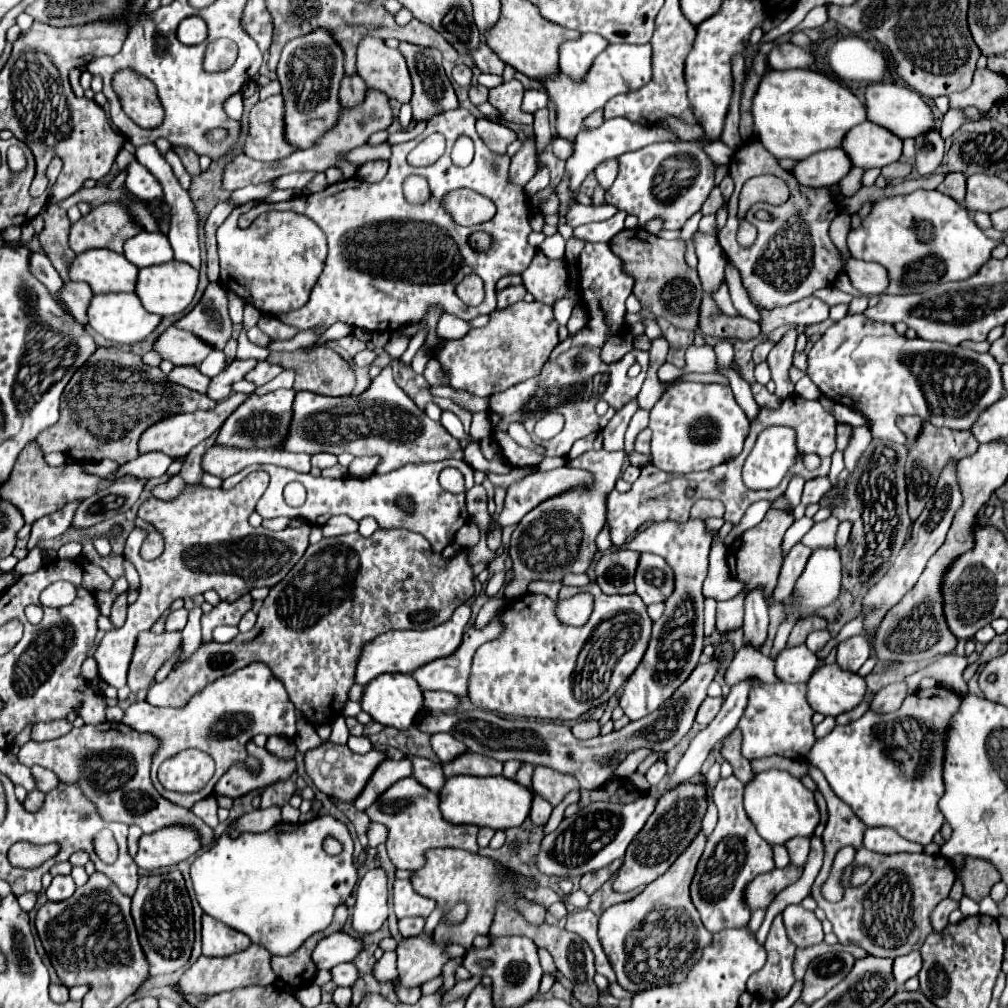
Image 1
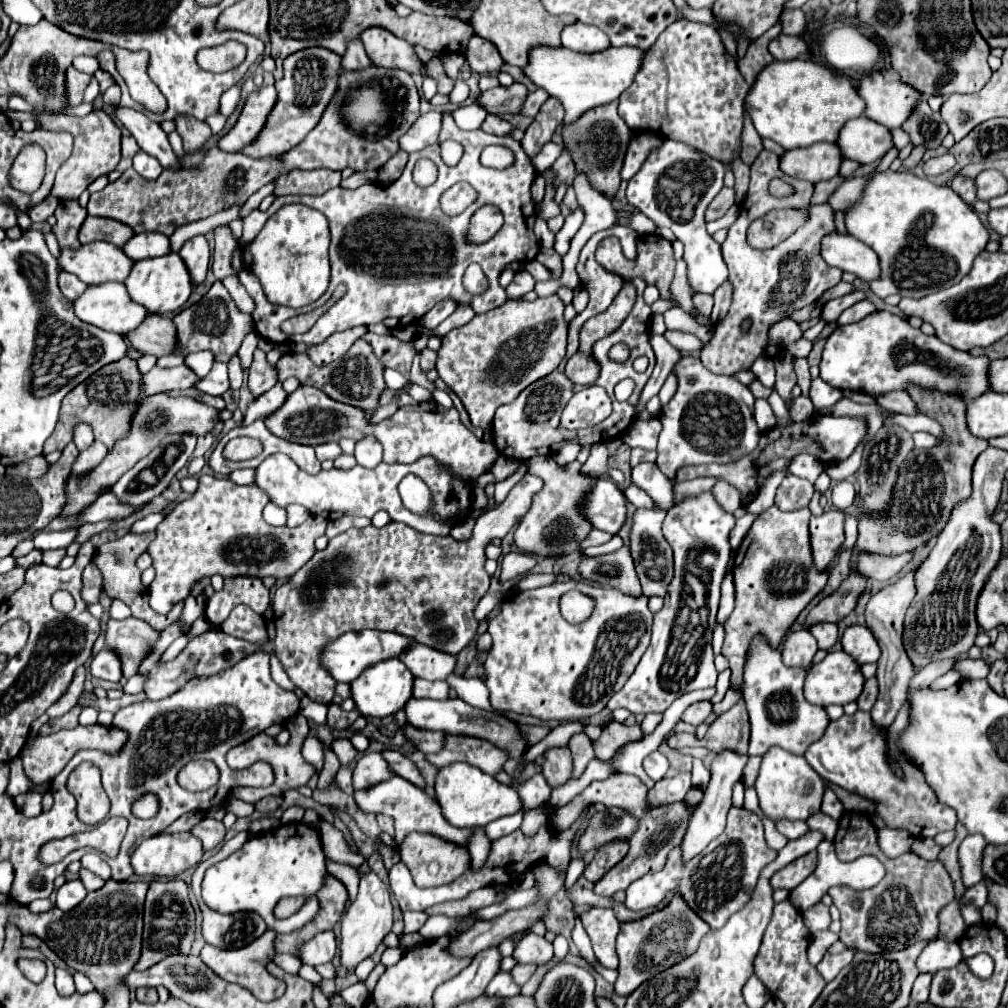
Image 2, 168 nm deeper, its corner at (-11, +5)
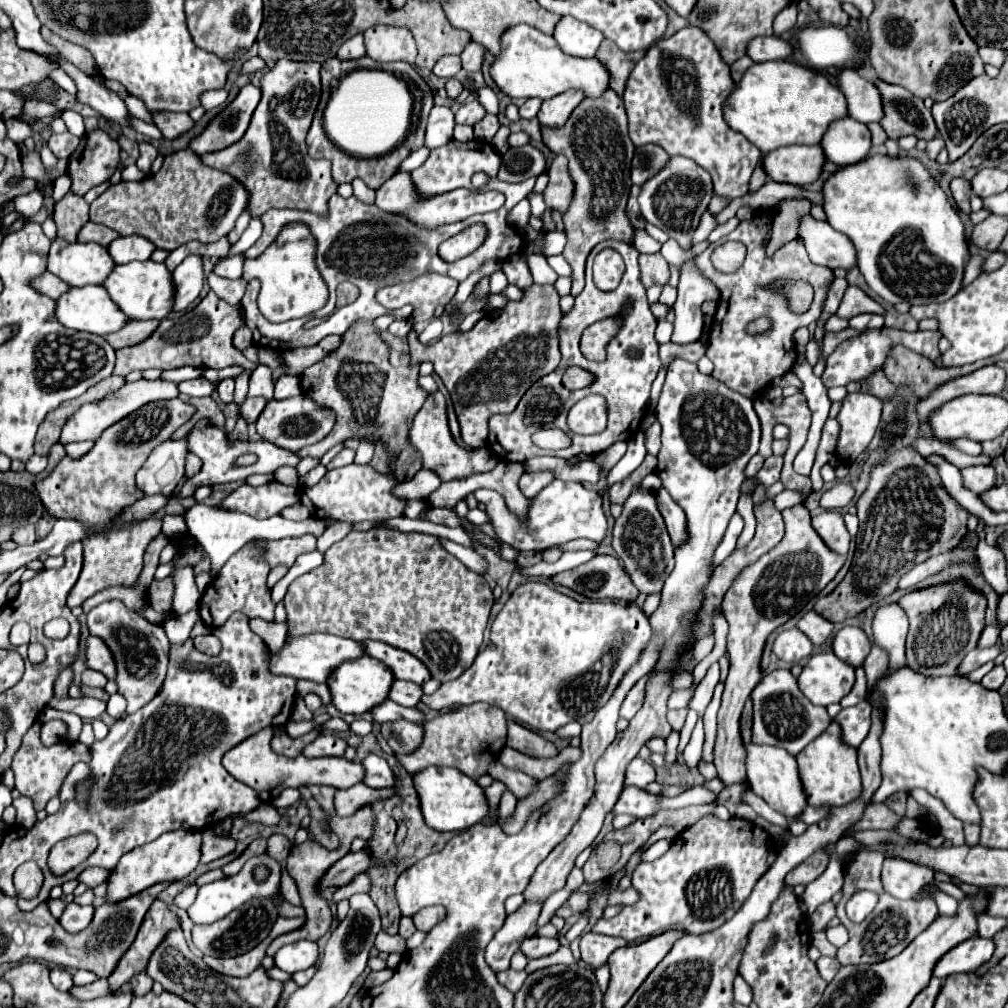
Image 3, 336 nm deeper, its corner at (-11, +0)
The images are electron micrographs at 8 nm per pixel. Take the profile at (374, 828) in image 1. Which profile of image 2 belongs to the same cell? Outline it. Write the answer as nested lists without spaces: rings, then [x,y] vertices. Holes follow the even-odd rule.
[[[321,823],[319,827],[319,837],[321,837],[321,845],[327,857],[331,857],[333,861],[339,863],[349,863],[353,867],[359,867],[364,862],[365,858],[355,853],[343,839],[341,831],[337,831],[333,825],[329,823]]]

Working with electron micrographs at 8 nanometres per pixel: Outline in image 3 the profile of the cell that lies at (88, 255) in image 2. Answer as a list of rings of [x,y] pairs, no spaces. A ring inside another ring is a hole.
[[[61,238],[51,242],[47,270],[59,276],[69,286],[103,284],[105,276],[113,272],[113,258],[101,244],[65,242]]]

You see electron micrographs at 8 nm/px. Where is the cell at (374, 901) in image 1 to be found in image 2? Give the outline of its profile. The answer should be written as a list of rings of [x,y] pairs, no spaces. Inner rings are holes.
[[[367,873],[365,877],[361,877],[357,899],[345,909],[341,919],[341,935],[339,935],[341,967],[355,969],[363,959],[371,957],[377,945],[383,941],[383,937],[391,931],[391,925],[393,925],[393,907],[391,907],[389,889],[375,873]]]

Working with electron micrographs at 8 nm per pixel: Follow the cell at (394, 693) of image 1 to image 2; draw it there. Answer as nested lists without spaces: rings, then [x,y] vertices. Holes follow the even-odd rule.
[[[385,659],[371,667],[367,667],[353,683],[351,683],[351,699],[355,701],[355,707],[365,717],[389,717],[403,709],[405,701],[413,695],[413,675],[399,659]]]

